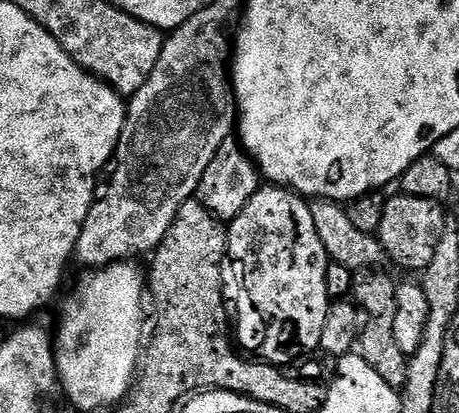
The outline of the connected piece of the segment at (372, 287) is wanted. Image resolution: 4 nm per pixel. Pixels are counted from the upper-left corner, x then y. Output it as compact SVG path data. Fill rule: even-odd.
M379 268L361 269L353 276L351 300L358 306L364 318L358 338L358 355L390 383L394 390L403 390L406 383L406 371L408 370L408 357L402 351L398 351L398 345L394 343L394 311L396 310L397 282L392 282L386 274L380 273Z

